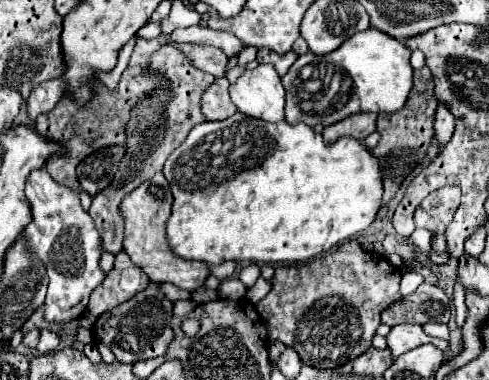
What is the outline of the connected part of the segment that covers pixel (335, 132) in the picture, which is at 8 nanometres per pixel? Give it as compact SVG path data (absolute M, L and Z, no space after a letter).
M357 113L357 117L347 117L345 121L339 121L337 125L325 127L323 139L329 145L335 143L341 137L353 137L357 141L363 141L373 131L375 131L375 117L373 117L373 113Z

